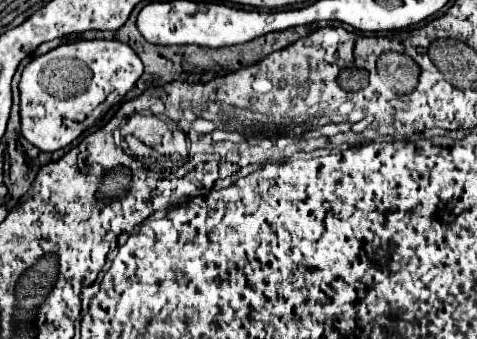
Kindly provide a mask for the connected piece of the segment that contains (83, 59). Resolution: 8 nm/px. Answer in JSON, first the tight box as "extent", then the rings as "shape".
{"extent":[19,39,143,152],"shape":[[[93,39],[69,42],[33,58],[19,80],[21,134],[41,152],[65,148],[85,132],[87,116],[111,92],[123,98],[139,80],[143,64],[131,46],[119,40]]]}

